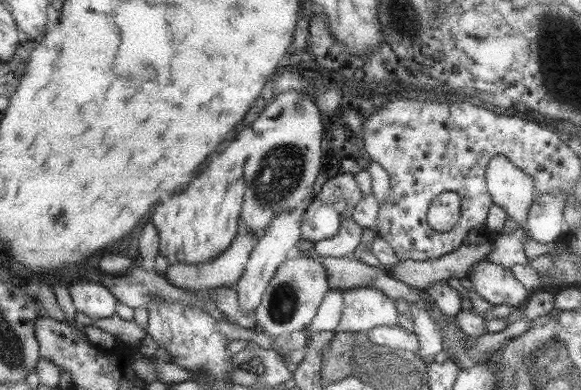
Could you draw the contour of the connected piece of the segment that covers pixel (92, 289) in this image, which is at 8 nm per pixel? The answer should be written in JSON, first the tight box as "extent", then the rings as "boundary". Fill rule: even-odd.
{"extent":[72,281,115,319],"boundary":[[[81,281],[72,284],[72,295],[79,312],[92,319],[109,318],[115,312],[114,293],[101,283]]]}

